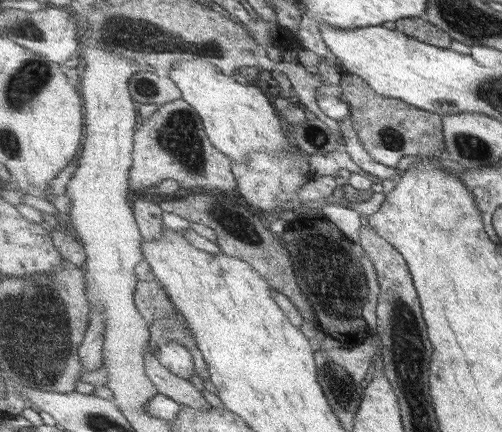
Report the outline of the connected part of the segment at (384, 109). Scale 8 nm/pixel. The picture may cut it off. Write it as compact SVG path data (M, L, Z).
M349 72L342 75L342 95L350 106L353 128L367 152L384 166L395 168L405 156L446 156L444 117L421 110L408 102L387 98L379 94L359 75Z

